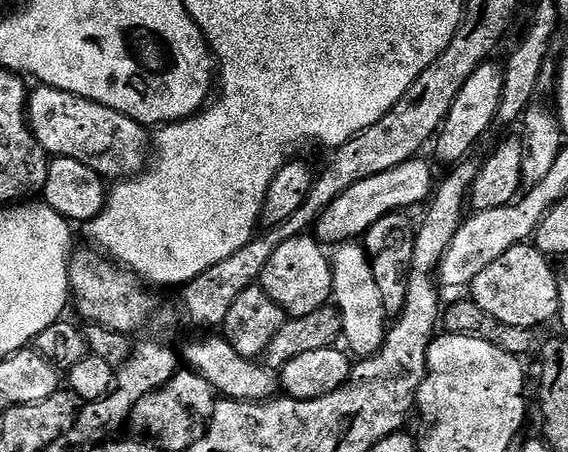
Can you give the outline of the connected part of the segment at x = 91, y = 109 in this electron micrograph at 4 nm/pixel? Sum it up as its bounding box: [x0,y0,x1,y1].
[28,85,150,180]

